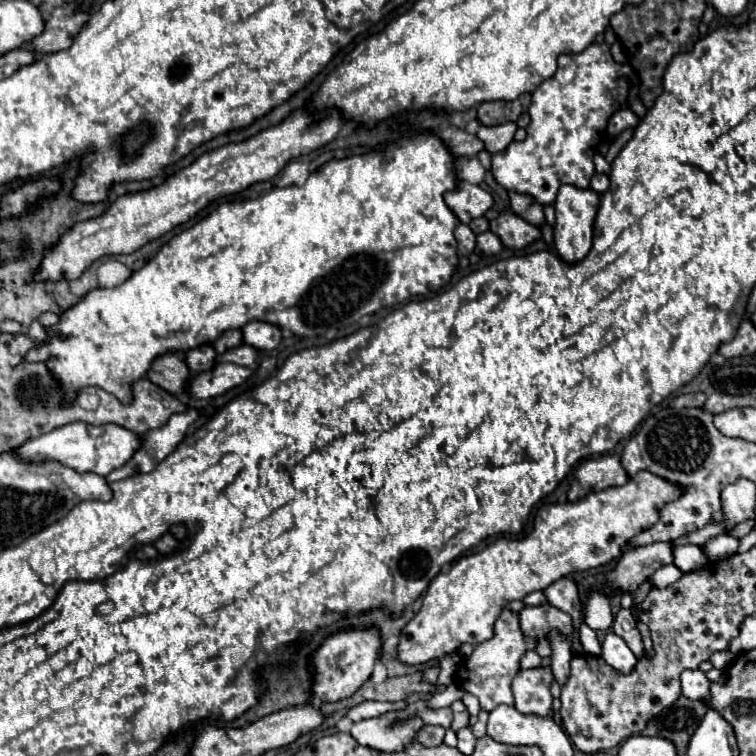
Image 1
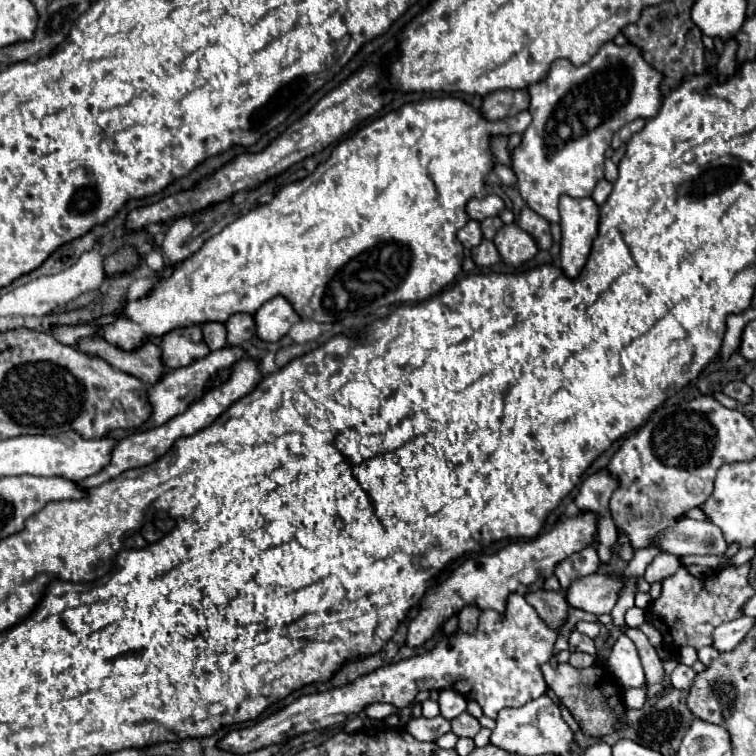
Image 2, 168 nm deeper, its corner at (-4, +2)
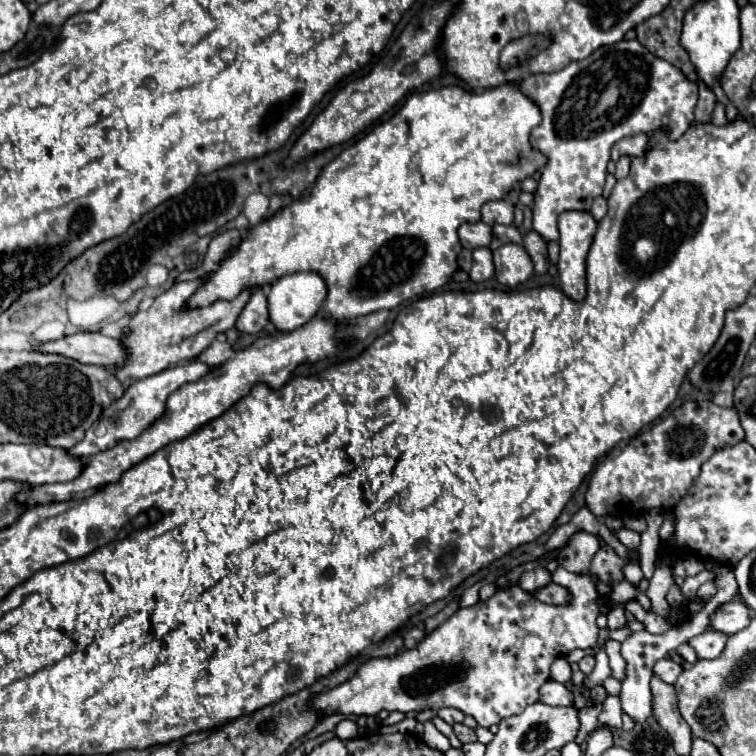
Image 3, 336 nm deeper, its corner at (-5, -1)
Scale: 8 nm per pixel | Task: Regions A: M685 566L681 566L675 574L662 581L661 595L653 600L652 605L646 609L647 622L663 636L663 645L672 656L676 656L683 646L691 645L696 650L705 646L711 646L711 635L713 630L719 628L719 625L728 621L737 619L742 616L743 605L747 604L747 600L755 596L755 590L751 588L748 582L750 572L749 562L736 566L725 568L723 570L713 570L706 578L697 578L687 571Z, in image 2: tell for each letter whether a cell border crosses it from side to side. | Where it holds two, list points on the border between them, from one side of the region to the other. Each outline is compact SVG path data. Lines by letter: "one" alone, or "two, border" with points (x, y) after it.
A: one

